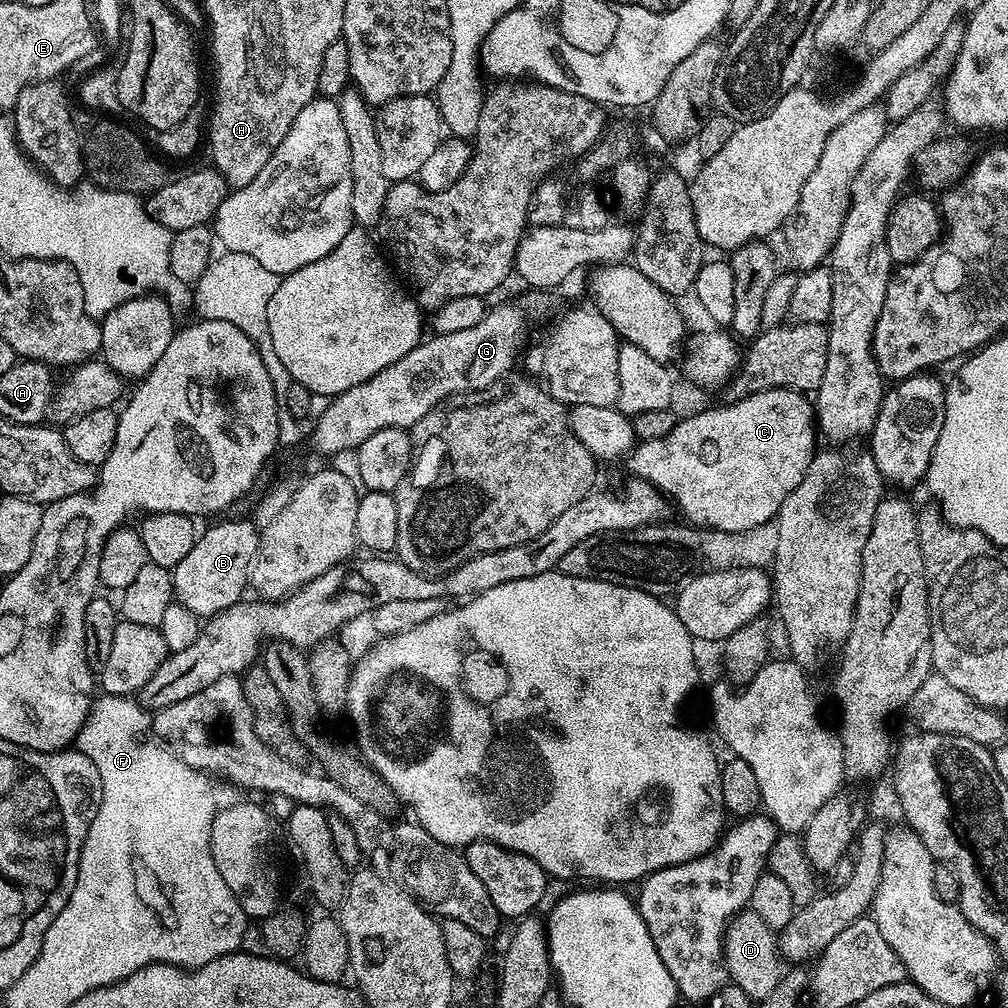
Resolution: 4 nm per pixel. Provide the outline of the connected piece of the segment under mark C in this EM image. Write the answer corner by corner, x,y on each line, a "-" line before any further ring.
771,388
762,390
758,394
750,394
741,400
721,403
721,408
708,408
705,412
696,412
693,416
677,419
674,430
666,434
666,438
654,438
637,443
627,457
626,463
632,471
633,477
641,480
649,480
656,488
657,492
668,497
669,501
685,516
683,519
689,525
695,526
700,530
712,529
714,531
744,531
754,530
756,526
762,526
763,523
775,521
780,513
780,507
785,498
792,493
794,486
802,482
806,470
810,466
813,456
818,451
816,445
816,436
818,440
818,425
814,419
814,404
811,399
803,392
796,392
793,388

